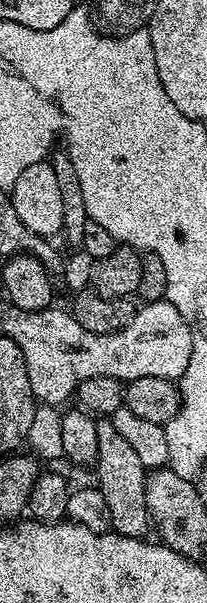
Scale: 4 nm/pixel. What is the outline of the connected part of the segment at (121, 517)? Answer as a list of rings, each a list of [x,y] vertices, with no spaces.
[[[101,419],[97,421],[97,469],[96,488],[101,490],[103,499],[107,502],[109,524],[112,532],[121,537],[146,536],[145,532],[151,529],[151,520],[144,501],[144,483],[147,474],[139,454],[119,435],[112,420]]]

